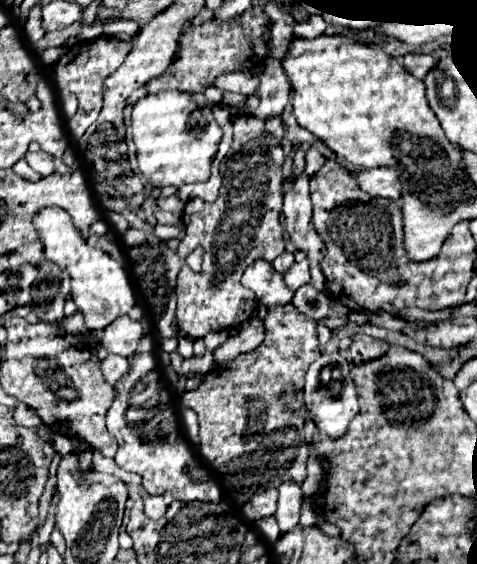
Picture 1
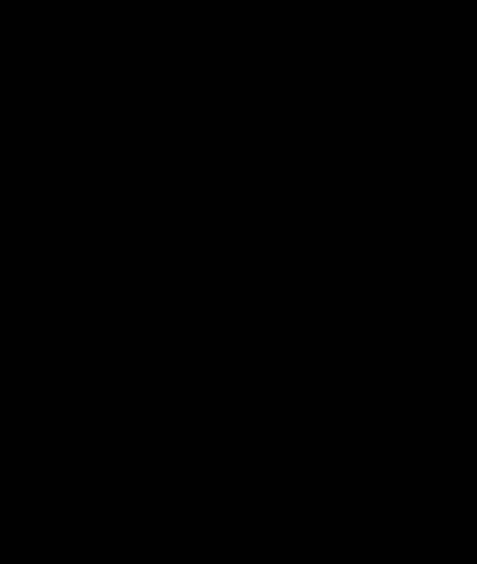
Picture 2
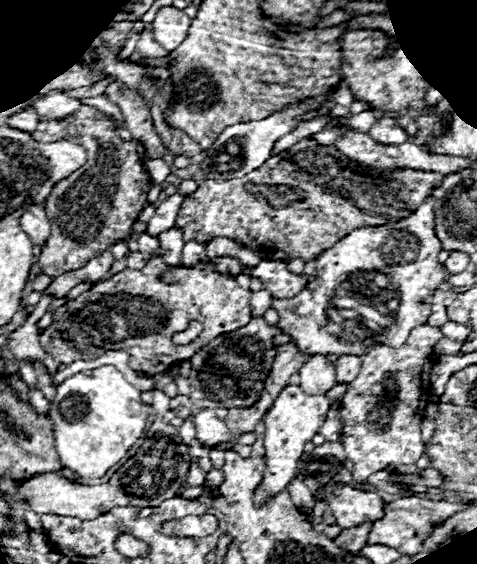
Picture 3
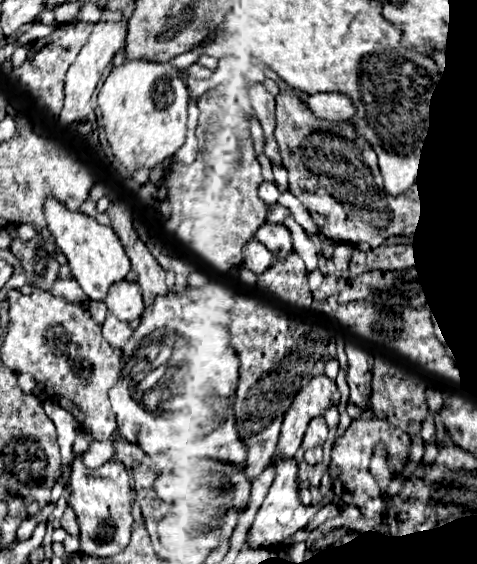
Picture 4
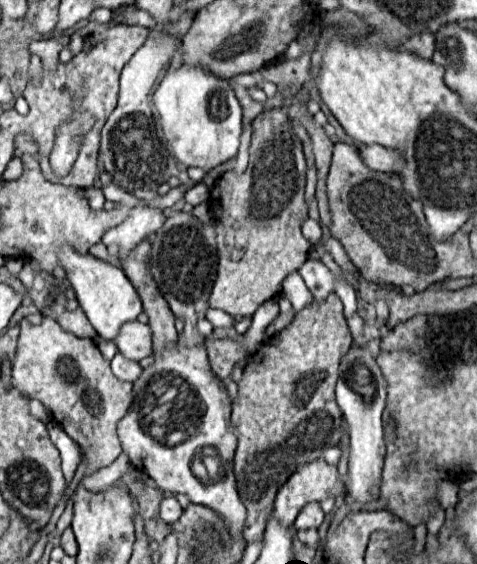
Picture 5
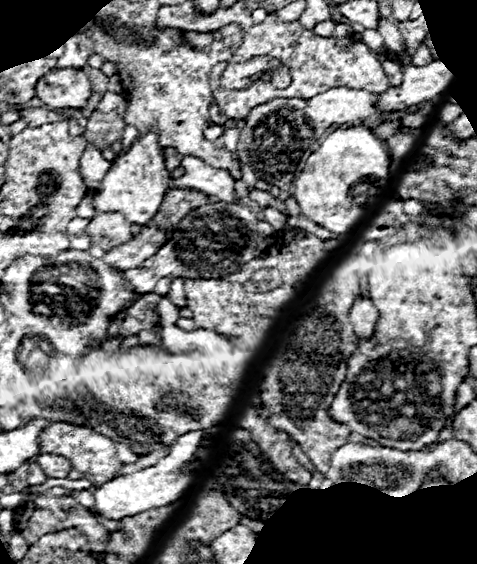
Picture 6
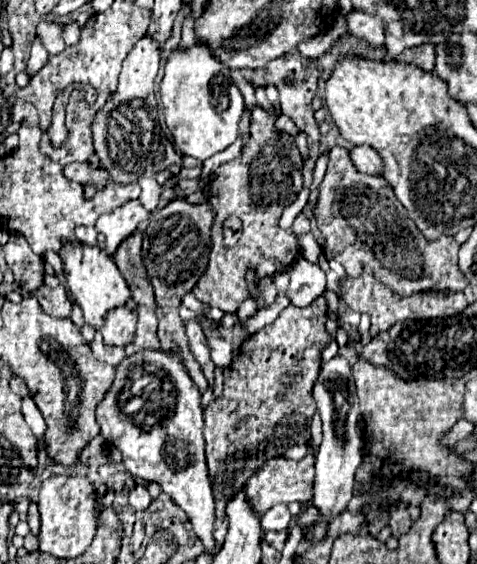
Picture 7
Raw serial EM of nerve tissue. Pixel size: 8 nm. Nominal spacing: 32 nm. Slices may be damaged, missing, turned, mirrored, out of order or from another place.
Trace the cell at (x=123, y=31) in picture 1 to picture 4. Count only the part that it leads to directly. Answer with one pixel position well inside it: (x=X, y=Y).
(x=65, y=13)

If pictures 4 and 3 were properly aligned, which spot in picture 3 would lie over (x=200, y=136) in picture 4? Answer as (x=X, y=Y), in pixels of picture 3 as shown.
(x=97, y=351)

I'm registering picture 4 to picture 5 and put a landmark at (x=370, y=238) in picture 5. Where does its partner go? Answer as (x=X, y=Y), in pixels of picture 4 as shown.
(x=327, y=194)

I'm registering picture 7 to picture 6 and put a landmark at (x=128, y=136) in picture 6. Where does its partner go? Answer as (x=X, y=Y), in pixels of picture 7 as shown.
(x=49, y=256)

